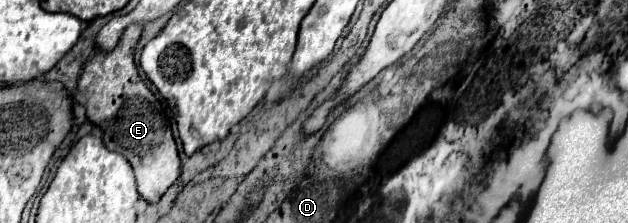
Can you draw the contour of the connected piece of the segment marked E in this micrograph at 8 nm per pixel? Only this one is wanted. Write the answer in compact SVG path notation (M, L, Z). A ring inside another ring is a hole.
M132 24L124 30L118 46L100 56L102 68L98 70L98 54L84 66L78 92L74 100L86 108L86 116L92 124L102 130L102 140L108 150L120 152L134 168L138 194L146 202L158 202L160 196L178 180L180 176L180 158L178 148L172 136L172 128L168 128L168 120L164 112L156 112L158 100L142 82L136 64L132 62L136 42L140 38L140 24Z

